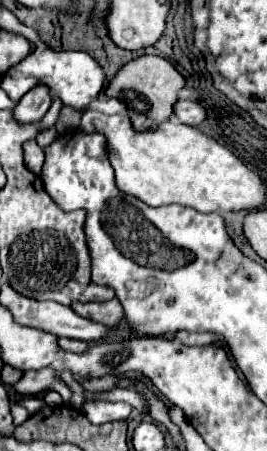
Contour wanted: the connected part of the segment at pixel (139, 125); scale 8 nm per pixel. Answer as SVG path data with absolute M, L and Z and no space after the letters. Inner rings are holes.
M141 55L129 63L125 63L117 75L109 81L109 85L103 89L107 97L121 99L127 107L129 119L137 131L149 129L153 125L159 125L167 121L173 115L173 105L177 101L177 91L183 89L185 79L181 73L163 57L159 55Z

